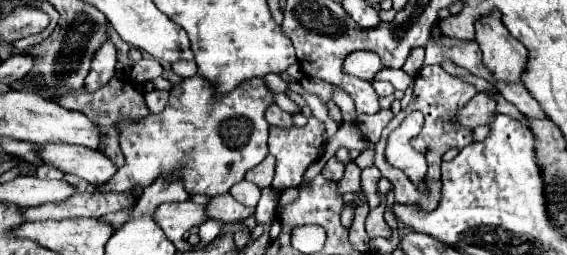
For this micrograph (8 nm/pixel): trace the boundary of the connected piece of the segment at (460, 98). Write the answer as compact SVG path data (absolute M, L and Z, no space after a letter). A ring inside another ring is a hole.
M440 64L424 66L424 68L418 72L418 76L416 76L416 80L414 80L414 92L412 92L412 100L410 100L408 108L402 110L400 114L396 114L396 116L390 120L390 124L384 128L384 132L382 132L382 136L380 136L380 142L378 142L376 148L374 148L374 150L376 150L374 164L376 164L376 168L382 172L382 176L392 182L394 194L396 194L396 202L404 202L404 204L414 204L414 202L416 202L416 204L420 204L420 206L424 206L424 208L428 208L428 210L432 210L432 208L436 206L436 200L438 200L438 194L440 194L440 162L442 162L444 152L450 150L450 148L462 150L464 146L468 146L470 142L474 142L472 128L460 126L454 118L456 118L456 114L476 96L476 92L478 92L476 86L468 84L468 82L466 82L464 78L460 78L460 76L448 74ZM410 110L422 110L422 114L424 114L424 118L426 118L422 132L420 132L416 138L410 140L410 146L412 146L414 150L418 150L420 154L424 154L424 158L426 158L426 162L428 162L428 174L426 174L426 178L424 178L428 192L418 190L418 188L412 184L412 180L410 180L400 168L392 166L392 164L386 160L388 134L390 134L394 128L398 128L398 126L402 124L402 120L410 114Z

